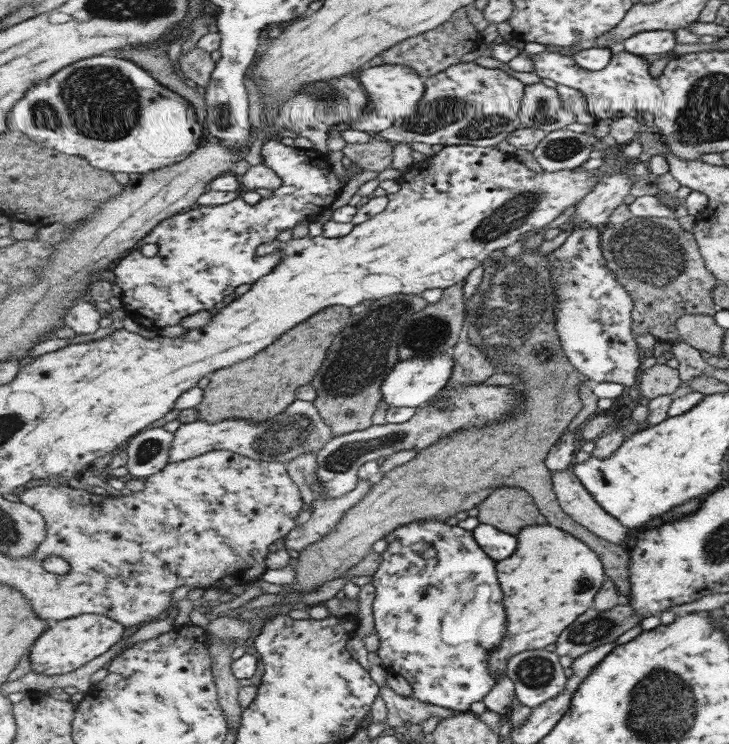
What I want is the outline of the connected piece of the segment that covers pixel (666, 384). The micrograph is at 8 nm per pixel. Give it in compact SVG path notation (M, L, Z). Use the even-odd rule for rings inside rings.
M665 364L652 365L640 374L635 393L638 397L661 397L663 394L672 396L672 392L680 386L678 370Z

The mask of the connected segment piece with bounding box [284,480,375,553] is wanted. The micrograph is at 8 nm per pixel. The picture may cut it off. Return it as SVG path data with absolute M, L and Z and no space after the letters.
M361 480L355 490L344 494L341 498L318 500L313 505L314 511L284 538L285 548L300 553L310 544L335 530L347 510L361 502L374 484L375 482L371 480Z

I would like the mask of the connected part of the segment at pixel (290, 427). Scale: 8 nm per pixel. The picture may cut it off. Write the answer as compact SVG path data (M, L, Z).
M297 400L283 414L260 423L245 419L227 419L219 424L209 424L201 419L183 423L177 429L175 441L171 445L170 463L195 458L212 450L231 450L255 460L282 462L289 466L296 457L317 455L332 440L331 434L334 432L325 422L316 404Z

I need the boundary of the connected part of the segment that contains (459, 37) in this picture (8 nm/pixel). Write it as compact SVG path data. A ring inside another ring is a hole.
M463 7L456 10L454 16L446 23L439 25L438 28L408 38L392 46L389 50L383 52L381 56L384 63L410 66L426 79L447 70L450 66L461 63L465 54L473 52L477 46L481 46L483 43L485 43L483 36L467 18L467 7Z

